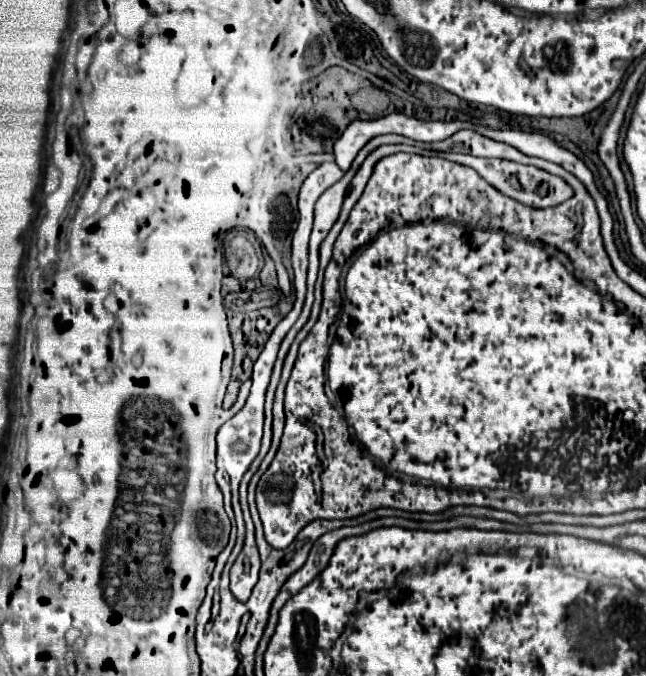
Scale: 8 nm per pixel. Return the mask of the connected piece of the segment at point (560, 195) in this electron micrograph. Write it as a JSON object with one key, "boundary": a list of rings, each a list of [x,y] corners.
{"boundary":[[[440,153],[440,157],[450,159],[454,163],[460,163],[460,165],[472,167],[492,187],[496,187],[504,195],[508,195],[508,197],[512,197],[512,199],[516,199],[524,205],[530,205],[530,207],[554,207],[554,205],[560,205],[566,199],[572,197],[572,187],[566,181],[562,181],[560,177],[556,177],[548,171],[532,167],[532,165],[520,165],[520,163],[512,163],[512,161],[506,161],[506,159],[480,159],[480,157],[464,155],[464,153]]]}

